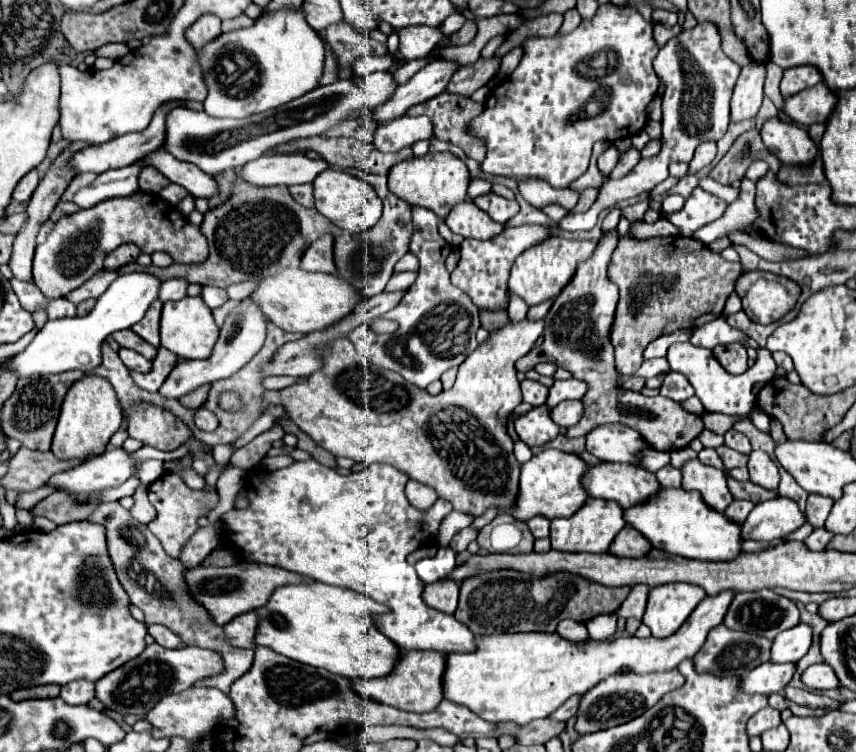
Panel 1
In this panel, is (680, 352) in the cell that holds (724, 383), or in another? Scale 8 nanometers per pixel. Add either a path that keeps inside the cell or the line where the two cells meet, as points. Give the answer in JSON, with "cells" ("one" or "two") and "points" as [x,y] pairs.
{"cells":"one","points":[[709,378],[698,357]]}

